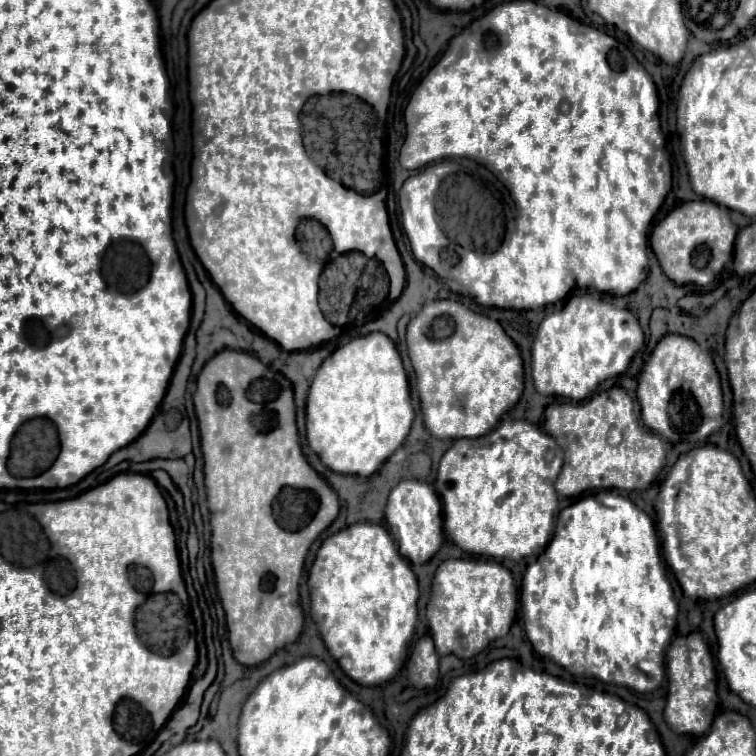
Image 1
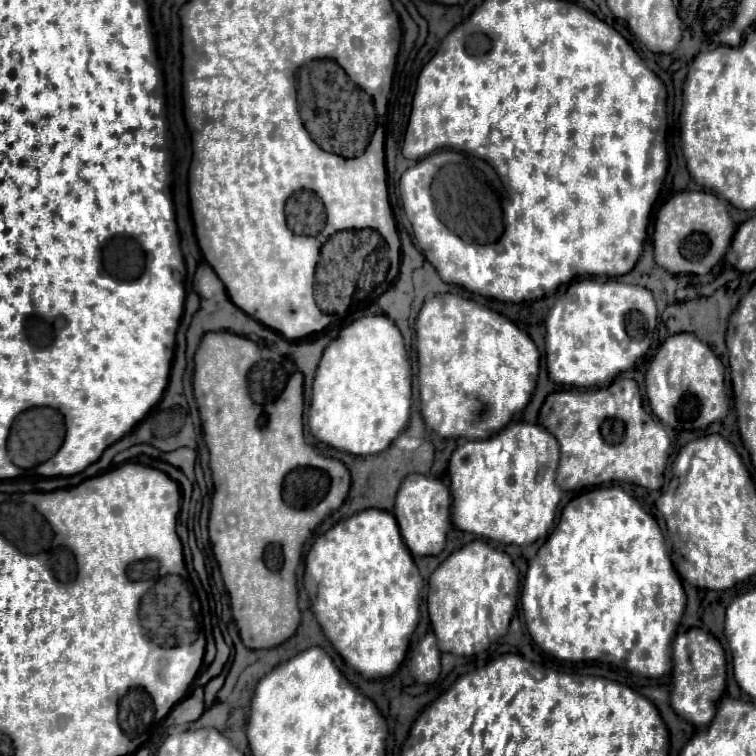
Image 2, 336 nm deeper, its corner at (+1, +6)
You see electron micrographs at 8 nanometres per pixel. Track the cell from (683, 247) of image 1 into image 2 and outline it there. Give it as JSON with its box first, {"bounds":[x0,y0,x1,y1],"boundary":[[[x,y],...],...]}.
{"bounds":[654,190,736,274],"boundary":[[[682,190],[676,192],[656,214],[654,226],[654,260],[670,274],[708,274],[712,266],[722,260],[726,248],[733,239],[736,224],[728,216],[726,204],[712,192],[690,192]]]}

